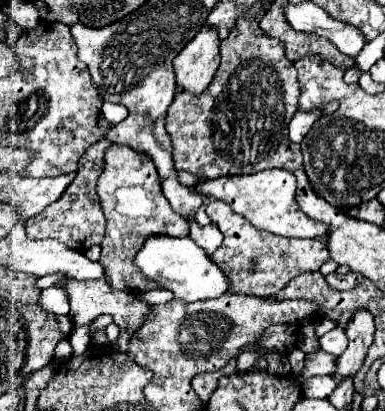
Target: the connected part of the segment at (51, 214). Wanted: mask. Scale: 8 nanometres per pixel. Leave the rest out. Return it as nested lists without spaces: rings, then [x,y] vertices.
[[[100,140],[98,144],[92,144],[78,162],[76,178],[70,182],[66,192],[60,196],[58,202],[50,204],[40,214],[26,220],[26,234],[30,238],[54,238],[66,244],[72,250],[86,252],[90,246],[100,244],[104,238],[104,214],[100,208],[100,200],[96,194],[96,180],[104,166],[104,150],[110,146],[110,142]]]

